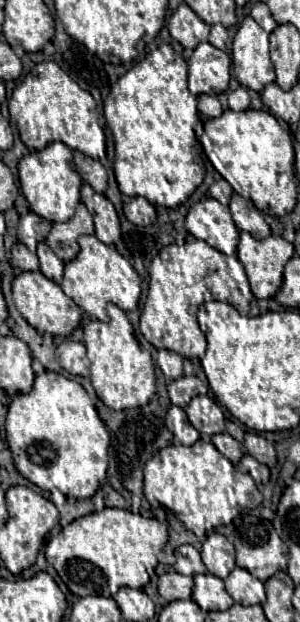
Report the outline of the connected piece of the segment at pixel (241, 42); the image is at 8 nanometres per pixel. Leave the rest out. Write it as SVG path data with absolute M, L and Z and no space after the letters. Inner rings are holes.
M245 17L233 39L233 75L235 79L253 91L261 91L267 83L275 81L275 69L269 59L269 35L255 23L253 17Z

